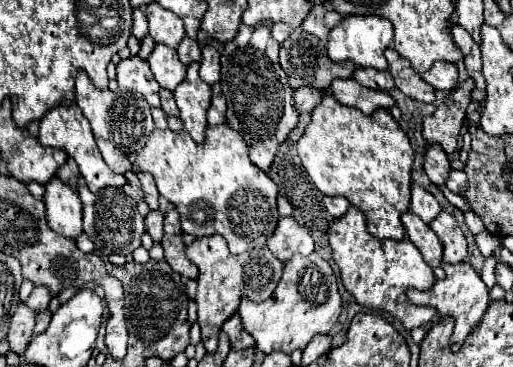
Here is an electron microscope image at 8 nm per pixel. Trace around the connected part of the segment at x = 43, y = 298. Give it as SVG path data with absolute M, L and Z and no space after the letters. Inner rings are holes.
M38 286L38 288L34 288L32 294L26 298L26 306L32 308L32 310L36 310L36 312L40 312L40 310L48 308L48 302L50 302L50 300L52 300L50 292L48 292L46 288Z

